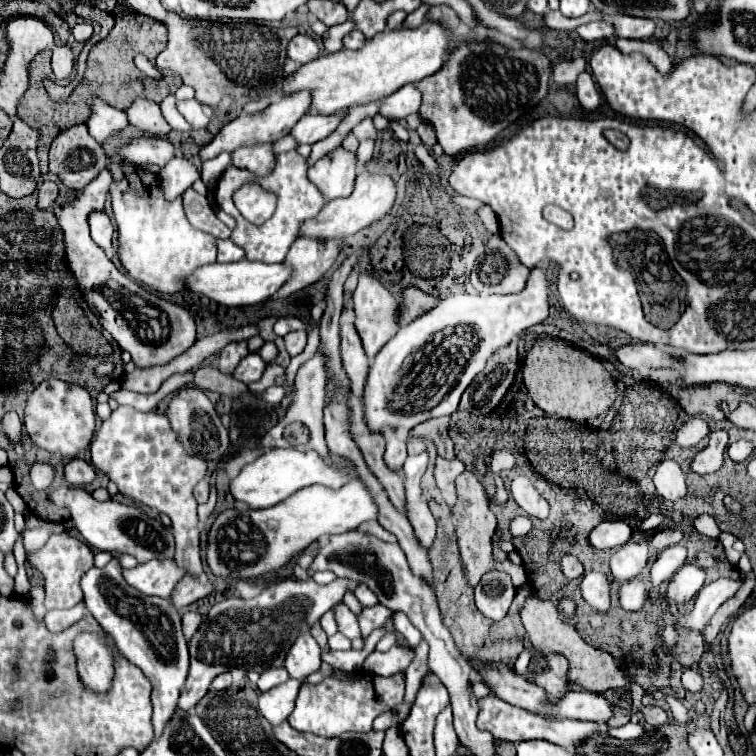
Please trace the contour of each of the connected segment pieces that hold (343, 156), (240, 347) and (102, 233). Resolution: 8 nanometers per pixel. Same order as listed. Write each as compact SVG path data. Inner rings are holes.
M339 146L309 168L309 180L321 190L325 200L333 200L339 196L349 196L357 168L357 154Z
M241 340L241 342L231 342L227 344L219 356L217 356L217 368L223 372L223 374L233 374L233 370L237 368L237 364L249 354L247 350L247 340Z
M95 210L95 212L89 214L87 220L89 220L89 228L91 228L91 236L93 236L95 244L99 244L103 250L109 252L111 250L111 240L113 240L113 234L115 234L109 216L105 212Z

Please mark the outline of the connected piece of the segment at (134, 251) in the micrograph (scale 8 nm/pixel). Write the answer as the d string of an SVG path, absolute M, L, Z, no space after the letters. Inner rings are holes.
M111 162L107 168L113 176L109 194L117 220L119 246L117 254L127 274L157 294L173 294L181 290L181 278L189 276L199 266L213 264L217 246L215 238L193 228L183 212L183 200L165 200L163 188L155 172L145 164Z

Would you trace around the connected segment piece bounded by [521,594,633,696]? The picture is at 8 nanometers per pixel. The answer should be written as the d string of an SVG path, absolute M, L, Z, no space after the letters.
M531 594L527 604L521 610L521 620L523 620L523 626L527 630L529 642L533 644L533 650L537 652L539 658L545 660L551 654L561 654L561 656L567 658L567 662L569 662L569 672L567 672L569 682L573 682L573 684L577 684L577 686L593 692L593 694L601 694L601 696L605 696L609 690L614 688L625 687L633 690L633 682L623 674L621 666L613 660L613 656L593 648L591 644L587 644L577 634L575 626L565 622L565 618L561 616L557 604L539 600Z

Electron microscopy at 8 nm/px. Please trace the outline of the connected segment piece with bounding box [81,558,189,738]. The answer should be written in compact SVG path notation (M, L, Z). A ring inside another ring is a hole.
M113 558L105 568L91 568L89 572L83 574L81 578L81 588L85 594L85 606L87 610L93 614L93 618L99 622L99 626L115 640L115 646L119 648L119 652L135 666L139 666L143 670L143 674L151 680L153 684L153 694L151 694L151 702L153 702L153 728L155 728L155 738L159 738L163 734L165 724L171 720L171 716L177 710L177 700L181 694L181 688L185 684L187 678L187 670L189 670L189 650L187 650L187 642L183 638L181 632L181 616L179 612L173 608L173 604L169 604L169 600L165 598L157 598L157 596L145 596L141 592L137 592L135 588L131 588L121 574L121 566L119 560Z

